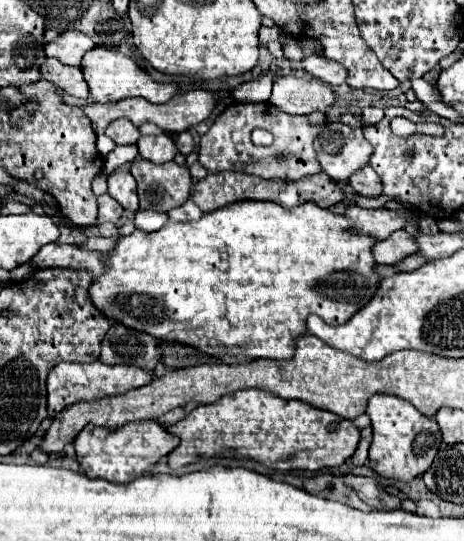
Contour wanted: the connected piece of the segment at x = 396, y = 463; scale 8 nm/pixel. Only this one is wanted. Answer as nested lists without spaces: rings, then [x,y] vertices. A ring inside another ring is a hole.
[[[386,393],[372,395],[368,399],[366,413],[372,419],[372,431],[374,431],[368,463],[380,477],[412,481],[432,465],[442,441],[440,429],[434,419],[422,415],[410,401]]]

